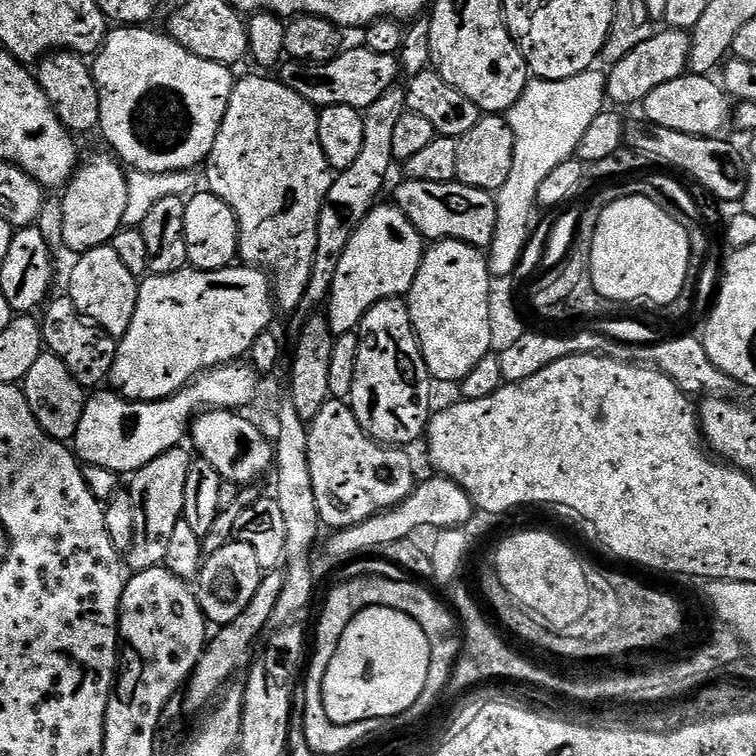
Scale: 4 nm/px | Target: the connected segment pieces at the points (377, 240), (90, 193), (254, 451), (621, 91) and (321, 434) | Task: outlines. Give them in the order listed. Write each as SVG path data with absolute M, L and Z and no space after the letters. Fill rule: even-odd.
M377 203L368 211L338 262L326 305L326 319L333 337L356 332L362 318L378 302L407 297L414 286L414 278L426 251L426 241L414 222L410 222L395 203L384 203Z
M107 155L92 156L85 164L83 161L63 189L62 238L68 252L83 254L91 248L111 245L117 232L124 227L122 214L126 211L128 178L121 161L115 155Z
M214 408L199 413L190 425L190 444L199 459L210 462L218 470L221 481L237 486L255 485L267 472L269 475L274 464L273 441L264 437L263 430L254 421L236 410Z
M665 27L664 32L653 31L646 42L642 42L626 54L617 64L611 65L606 72L606 96L609 101L616 104L643 105L646 94L662 86L666 82L674 82L674 78L688 72L688 59L690 58L691 35L683 28Z
M329 398L308 424L308 457L310 458L310 479L314 481L314 502L320 515L321 525L328 530L349 528L378 512L395 508L412 493L418 476L412 473L412 460L407 451L396 446L377 444L362 430L352 412L351 403Z

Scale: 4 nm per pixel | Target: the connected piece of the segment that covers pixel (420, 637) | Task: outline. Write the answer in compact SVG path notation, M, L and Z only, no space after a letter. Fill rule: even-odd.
M368 608L362 610L346 626L346 634L342 634L342 642L338 642L338 650L334 650L334 658L330 658L330 666L326 666L326 678L322 682L322 702L326 706L326 714L330 722L335 724L357 724L366 719L384 719L387 722L398 718L426 690L426 678L430 669L430 644L422 628L406 613L388 608Z

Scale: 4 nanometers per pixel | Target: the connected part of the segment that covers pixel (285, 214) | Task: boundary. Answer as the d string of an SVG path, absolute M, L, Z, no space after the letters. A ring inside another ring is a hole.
M256 75L260 76L244 76L241 80L239 77L232 85L230 106L226 106L226 118L222 118L222 126L218 130L218 138L214 138L212 153L208 155L206 161L206 169L208 168L208 184L206 184L206 188L207 191L213 192L218 198L222 198L222 202L226 202L226 206L230 206L230 210L234 210L236 221L238 222L238 230L240 231L238 246L236 247L239 259L245 265L264 269L274 285L275 307L279 311L281 308L284 312L295 313L300 307L302 298L306 294L306 286L310 282L314 250L318 246L318 218L320 217L326 194L332 185L334 173L332 167L326 162L326 154L322 154L322 142L318 142L318 118L320 114L316 105L306 98L302 98L302 94L294 94L294 90L290 90L290 86L286 86L279 78L267 80L264 77L267 75Z

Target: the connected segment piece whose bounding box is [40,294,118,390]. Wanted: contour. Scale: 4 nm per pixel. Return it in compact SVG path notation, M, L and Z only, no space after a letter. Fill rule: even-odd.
M60 294L57 300L49 299L43 312L40 329L44 335L45 349L53 352L58 358L62 358L62 362L68 367L70 374L74 374L74 378L86 390L99 389L103 385L100 383L103 380L105 383L112 375L117 337L102 330L102 326L98 326L98 322L86 318L66 294Z

